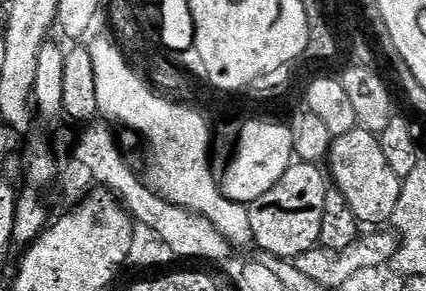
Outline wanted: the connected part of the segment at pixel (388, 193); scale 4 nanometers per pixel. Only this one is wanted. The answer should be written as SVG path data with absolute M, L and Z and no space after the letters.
M357 128L346 135L335 137L330 145L329 162L329 177L336 189L343 194L347 208L359 223L386 224L391 221L398 196L401 194L402 180L388 164L381 141L373 133Z

